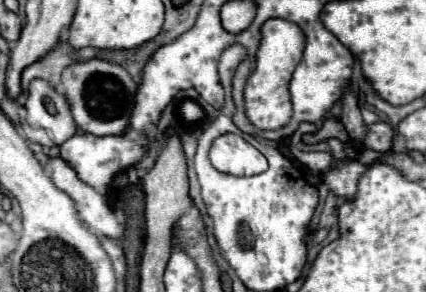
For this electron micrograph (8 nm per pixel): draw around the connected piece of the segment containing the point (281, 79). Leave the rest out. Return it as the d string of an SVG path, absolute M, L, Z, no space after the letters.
M267 20L261 28L263 38L257 52L257 66L255 72L249 76L245 86L245 104L247 104L247 118L251 124L263 130L279 130L291 120L291 98L289 98L289 78L299 64L305 48L303 30L289 20Z

